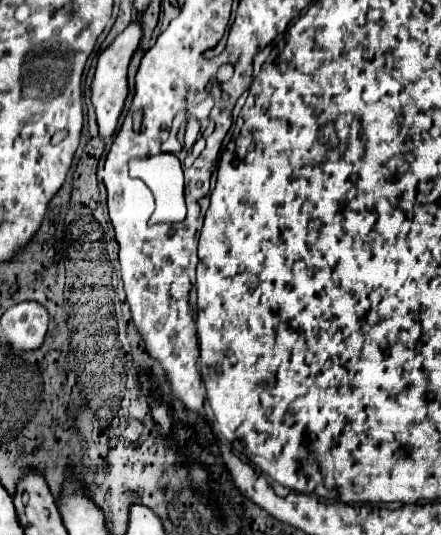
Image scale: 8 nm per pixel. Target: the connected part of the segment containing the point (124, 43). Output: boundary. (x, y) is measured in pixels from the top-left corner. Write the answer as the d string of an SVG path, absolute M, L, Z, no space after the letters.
M132 20L132 24L98 56L98 64L96 64L96 72L94 72L94 78L92 78L92 86L90 86L90 92L92 92L92 104L96 108L96 118L98 118L98 128L100 128L100 138L106 142L112 138L114 130L116 130L116 124L118 124L118 118L120 118L120 112L124 108L124 100L126 100L126 94L128 94L128 82L126 82L126 72L128 72L128 64L130 64L130 58L140 42L140 36L142 36L142 30L140 30L140 22L138 20Z

